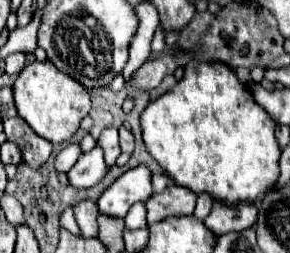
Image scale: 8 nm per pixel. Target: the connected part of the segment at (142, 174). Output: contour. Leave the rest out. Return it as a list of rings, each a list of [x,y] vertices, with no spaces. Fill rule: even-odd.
[[[137,166],[119,176],[97,200],[99,214],[111,218],[125,218],[135,202],[147,202],[151,190],[151,172],[147,166]]]

